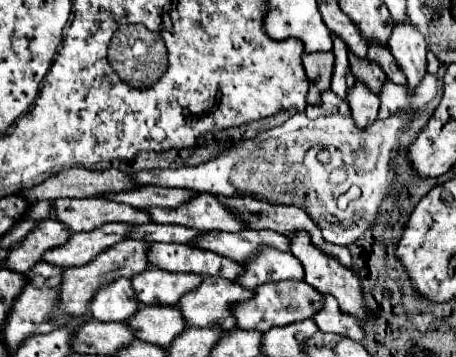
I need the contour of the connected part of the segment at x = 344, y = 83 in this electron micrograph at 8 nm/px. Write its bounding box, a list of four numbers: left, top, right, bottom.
[331,35,355,99]

